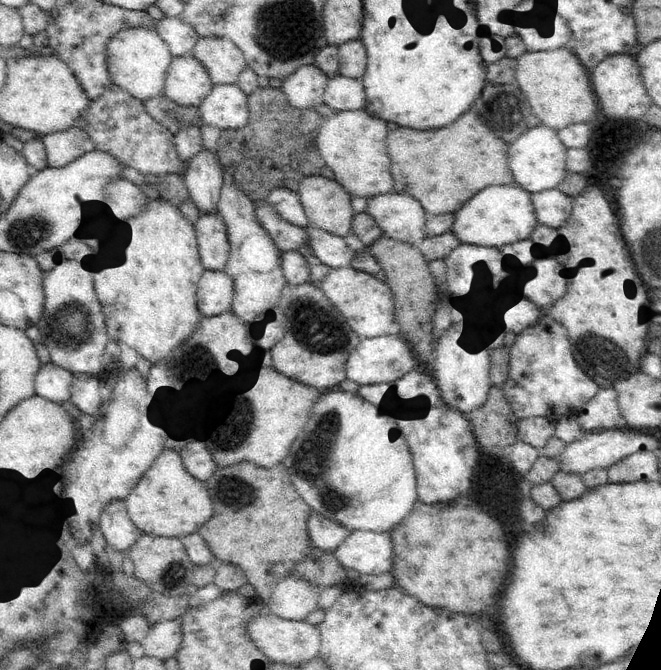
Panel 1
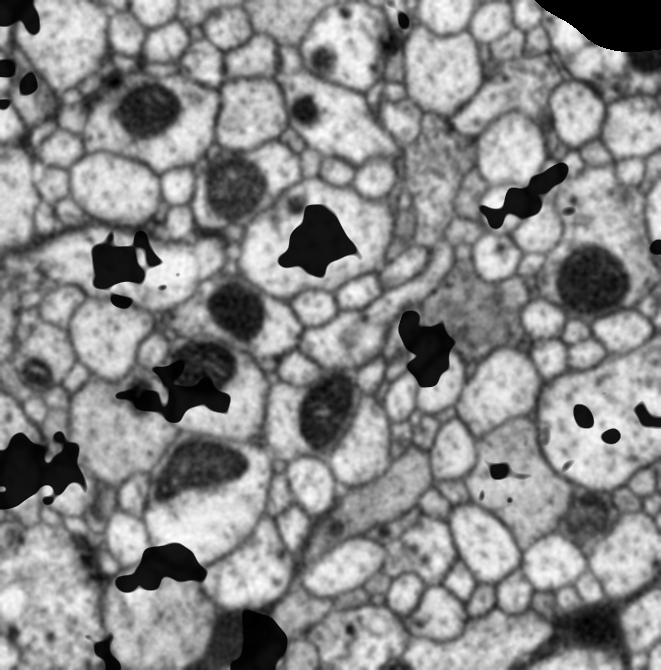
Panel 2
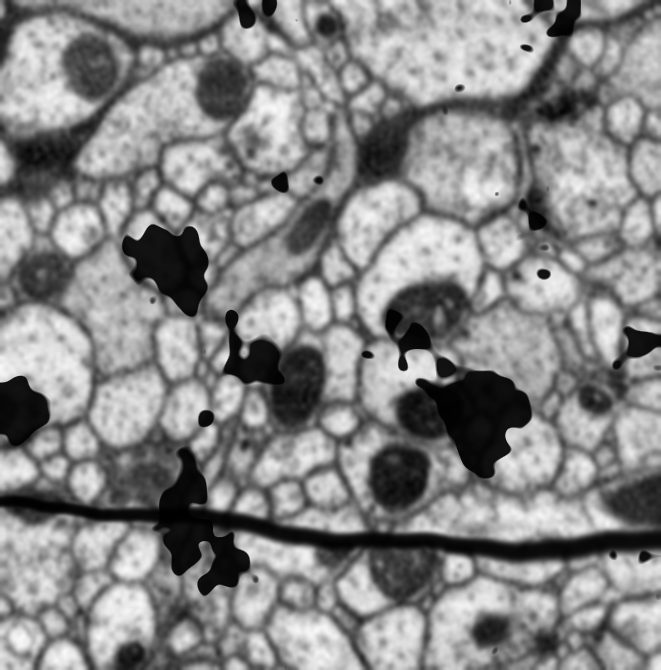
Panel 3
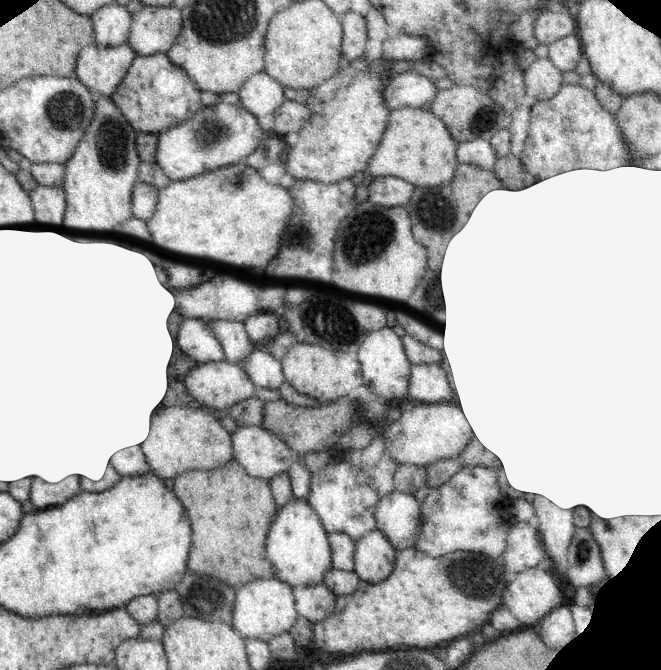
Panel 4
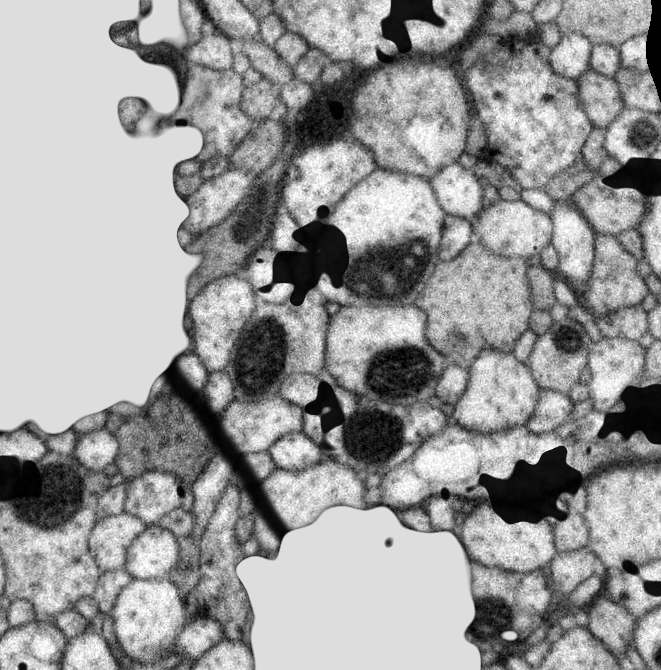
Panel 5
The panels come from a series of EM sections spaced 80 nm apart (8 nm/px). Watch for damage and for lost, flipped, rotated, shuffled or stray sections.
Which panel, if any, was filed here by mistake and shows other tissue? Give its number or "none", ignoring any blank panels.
none

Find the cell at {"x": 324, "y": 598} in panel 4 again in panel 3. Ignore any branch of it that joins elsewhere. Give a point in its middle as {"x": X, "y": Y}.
{"x": 116, "y": 202}

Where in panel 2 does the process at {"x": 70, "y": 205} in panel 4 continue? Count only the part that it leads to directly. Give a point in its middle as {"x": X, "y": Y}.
{"x": 337, "y": 121}

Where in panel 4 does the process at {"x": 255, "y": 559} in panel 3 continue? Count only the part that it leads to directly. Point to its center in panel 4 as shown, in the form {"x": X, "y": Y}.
{"x": 200, "y": 230}

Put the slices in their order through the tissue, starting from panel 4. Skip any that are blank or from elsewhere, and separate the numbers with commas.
4, 1, 2, 5, 3

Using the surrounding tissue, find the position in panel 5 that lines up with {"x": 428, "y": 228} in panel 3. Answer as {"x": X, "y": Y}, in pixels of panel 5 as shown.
{"x": 380, "y": 189}

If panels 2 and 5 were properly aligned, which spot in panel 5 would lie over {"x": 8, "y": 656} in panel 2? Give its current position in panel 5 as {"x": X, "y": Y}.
{"x": 561, "y": 52}

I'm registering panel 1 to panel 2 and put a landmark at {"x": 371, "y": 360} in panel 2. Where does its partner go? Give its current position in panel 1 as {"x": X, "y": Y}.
{"x": 280, "y": 258}

